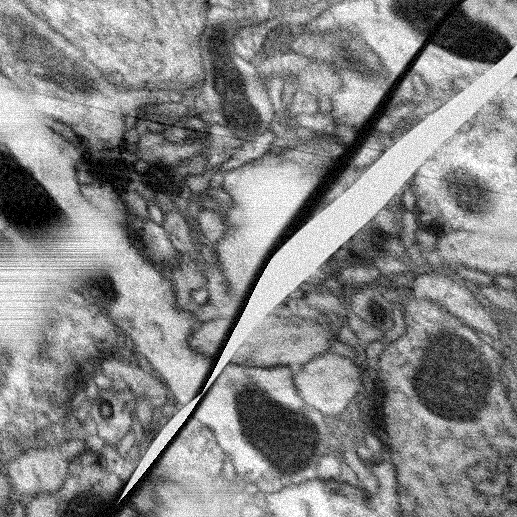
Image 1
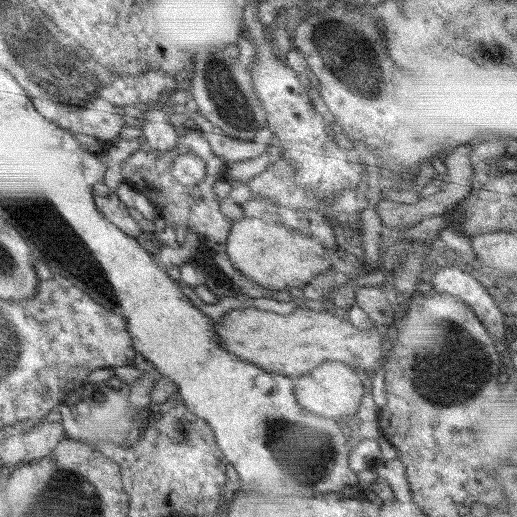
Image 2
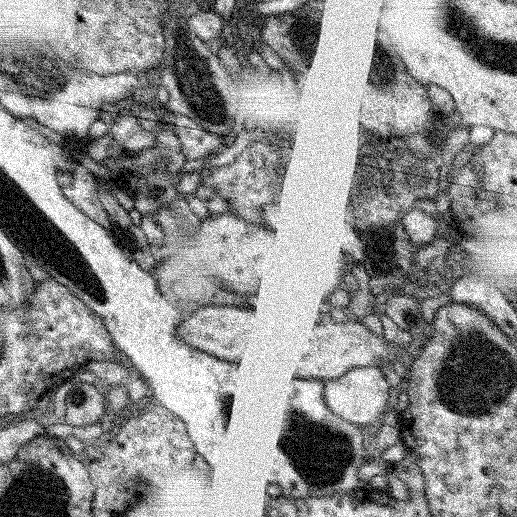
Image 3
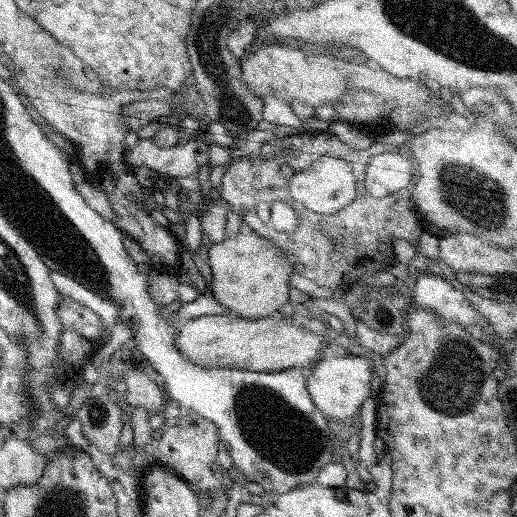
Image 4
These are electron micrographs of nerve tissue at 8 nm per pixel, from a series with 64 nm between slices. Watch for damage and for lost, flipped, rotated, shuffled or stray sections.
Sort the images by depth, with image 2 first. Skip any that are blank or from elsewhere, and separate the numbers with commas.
2, 3, 1, 4

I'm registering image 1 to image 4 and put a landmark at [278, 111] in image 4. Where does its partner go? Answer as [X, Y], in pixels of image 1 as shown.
[283, 113]

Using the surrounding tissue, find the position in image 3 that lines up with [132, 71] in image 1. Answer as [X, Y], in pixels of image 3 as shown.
[93, 61]

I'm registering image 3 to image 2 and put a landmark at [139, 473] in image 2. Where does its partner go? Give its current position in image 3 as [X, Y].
[109, 466]

